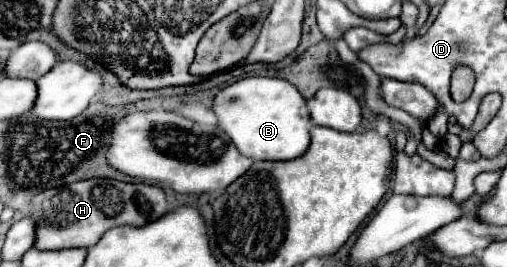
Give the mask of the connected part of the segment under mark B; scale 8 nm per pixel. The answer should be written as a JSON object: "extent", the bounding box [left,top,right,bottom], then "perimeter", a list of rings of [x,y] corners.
{"extent":[214,78,310,160],"perimeter":[[[244,78],[226,86],[214,98],[218,124],[236,148],[254,160],[294,160],[310,146],[310,110],[298,88],[282,78]]]}

